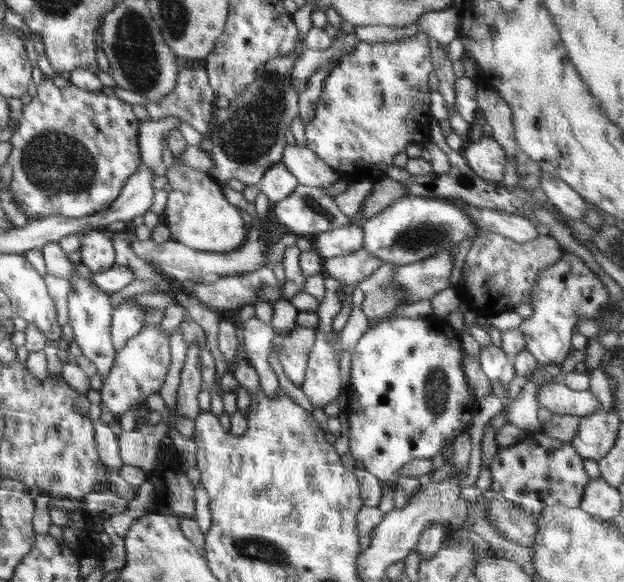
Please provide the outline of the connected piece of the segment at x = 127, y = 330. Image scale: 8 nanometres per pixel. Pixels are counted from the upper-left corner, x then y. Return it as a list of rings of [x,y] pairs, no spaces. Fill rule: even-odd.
[[[128,297],[112,311],[110,332],[116,352],[129,342],[129,338],[137,336],[145,328],[145,311],[146,307],[135,303],[133,297]]]

